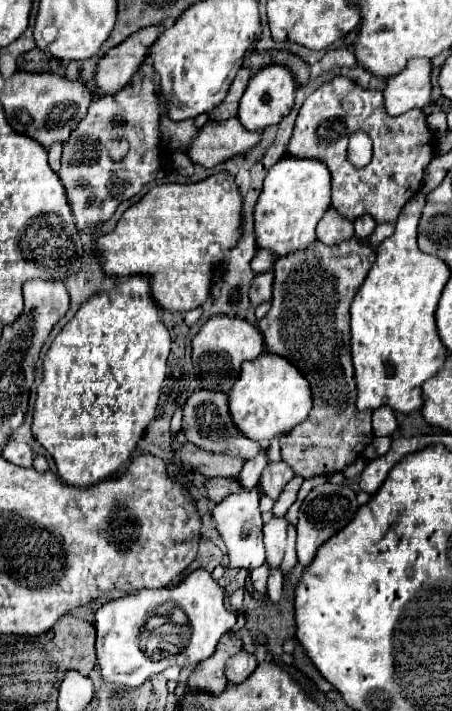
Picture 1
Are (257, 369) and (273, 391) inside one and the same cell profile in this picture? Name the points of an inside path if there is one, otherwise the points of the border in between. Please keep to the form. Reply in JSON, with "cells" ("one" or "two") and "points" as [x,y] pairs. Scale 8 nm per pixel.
{"cells":"one","points":[[259,387]]}

